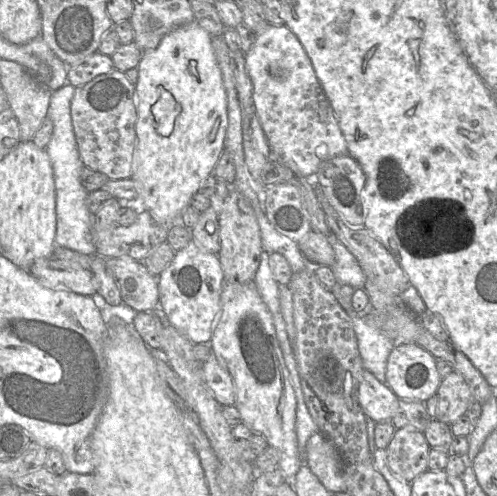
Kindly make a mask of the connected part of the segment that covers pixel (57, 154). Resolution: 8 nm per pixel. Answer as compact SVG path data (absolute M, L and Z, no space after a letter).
M65 83L52 91L46 114L53 123L53 132L45 150L52 165L56 192L55 243L84 255L94 255L96 248L93 243L93 214L86 206L88 192L80 182L80 172L84 164L78 151L70 113L75 89L71 84Z

